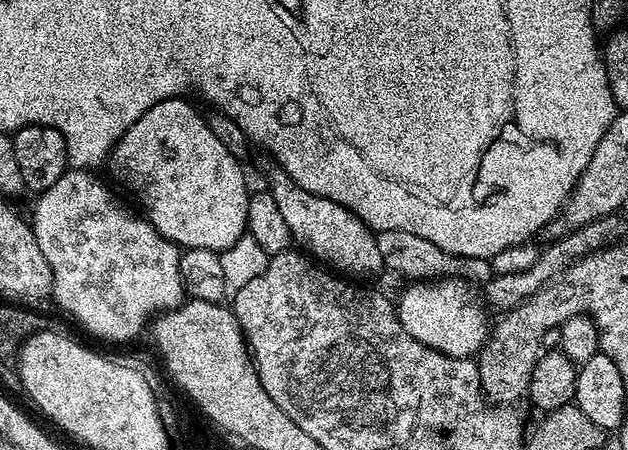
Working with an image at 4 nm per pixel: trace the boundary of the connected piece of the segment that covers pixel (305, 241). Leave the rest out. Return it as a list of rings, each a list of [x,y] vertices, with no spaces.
[[[270,165],[267,174],[267,189],[274,197],[283,220],[293,236],[293,242],[318,263],[332,271],[347,276],[371,276],[384,269],[376,233],[369,229],[361,218],[355,217],[345,206],[327,197],[315,196],[299,188],[285,169]]]

